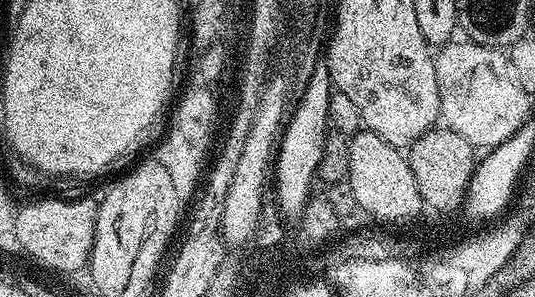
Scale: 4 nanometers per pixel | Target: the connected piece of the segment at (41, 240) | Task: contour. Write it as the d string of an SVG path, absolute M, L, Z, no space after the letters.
M42 197L40 206L22 211L22 219L18 219L18 239L22 239L22 243L34 251L34 256L42 255L42 260L46 259L41 265L43 268L65 273L80 271L90 262L97 216L95 200L70 199L65 203L62 199Z

